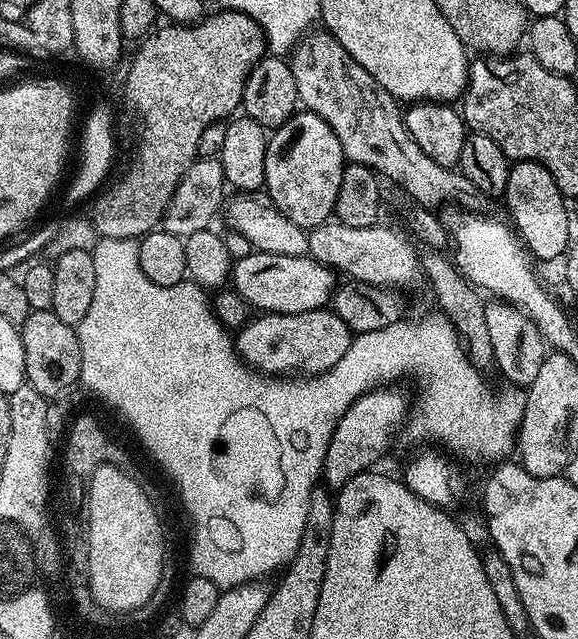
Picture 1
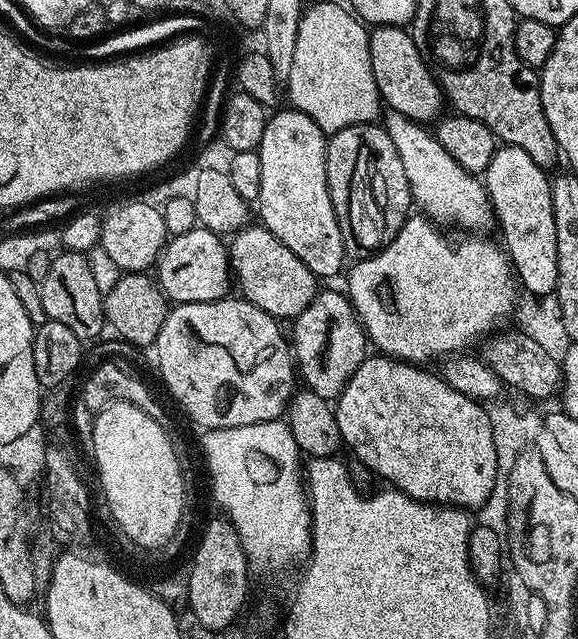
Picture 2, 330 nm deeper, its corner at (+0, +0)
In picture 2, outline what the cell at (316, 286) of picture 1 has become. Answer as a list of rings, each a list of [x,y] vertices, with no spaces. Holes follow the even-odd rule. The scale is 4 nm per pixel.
[[[204,227],[186,230],[186,234],[173,236],[164,245],[164,250],[154,265],[154,276],[173,305],[225,299],[229,295],[228,287],[231,289],[234,284],[228,244]]]

